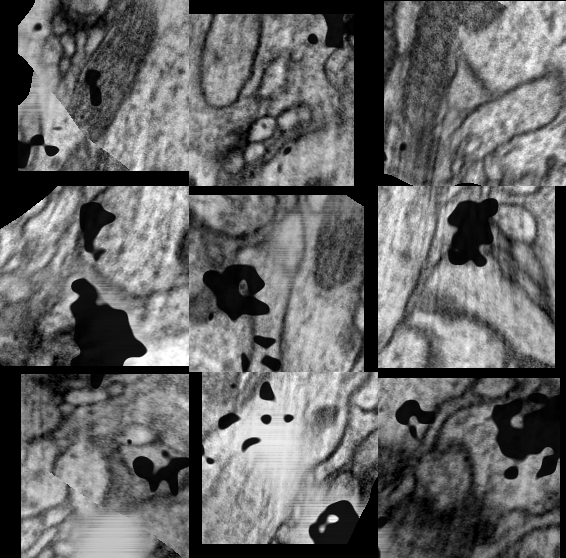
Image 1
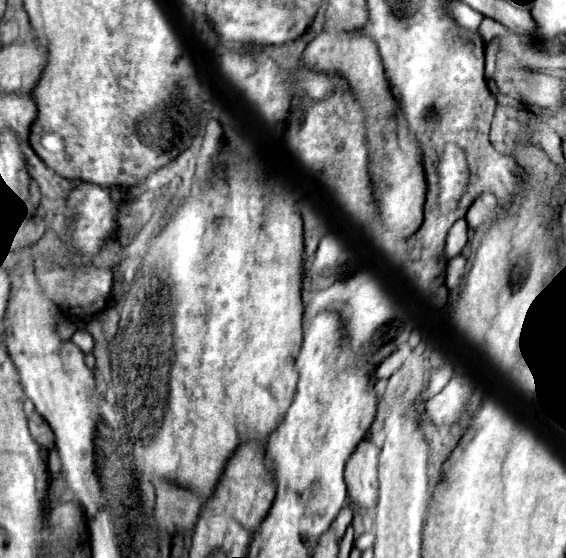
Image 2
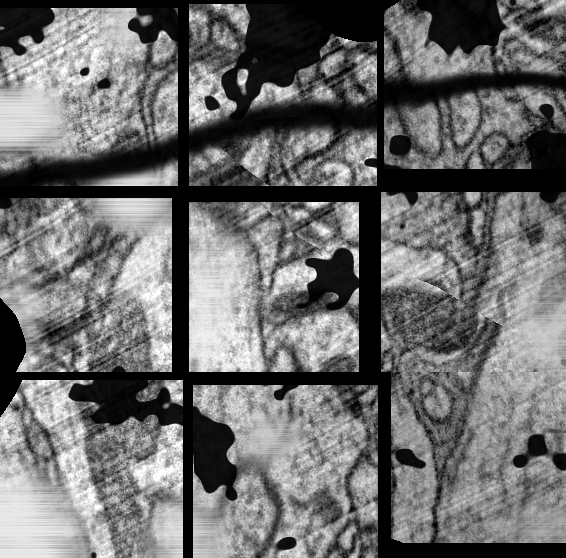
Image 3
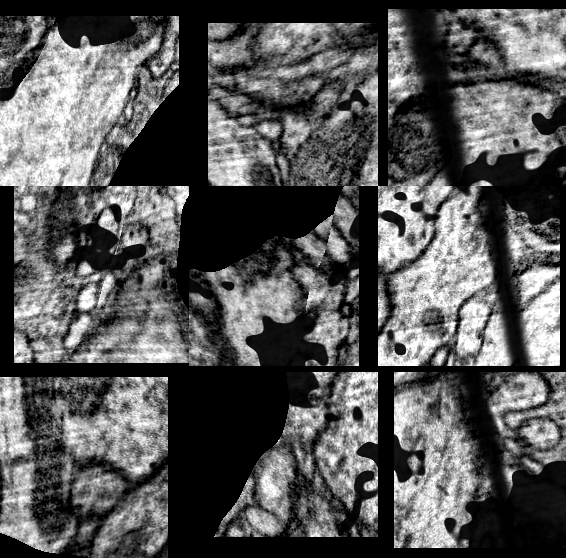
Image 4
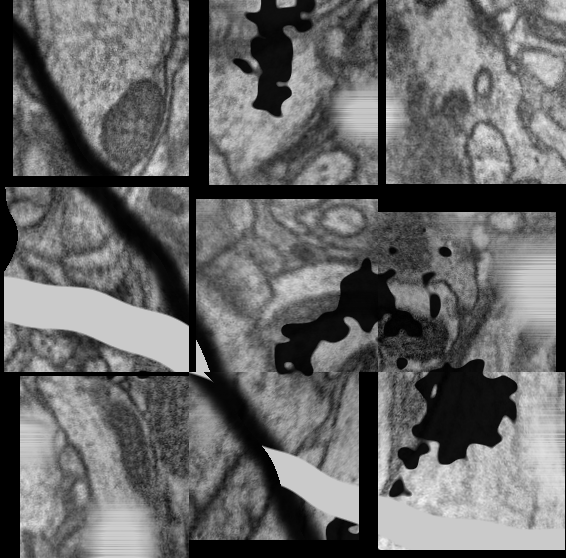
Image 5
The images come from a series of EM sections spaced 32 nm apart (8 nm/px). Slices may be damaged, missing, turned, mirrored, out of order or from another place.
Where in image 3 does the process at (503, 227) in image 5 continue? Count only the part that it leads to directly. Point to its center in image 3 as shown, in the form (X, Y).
(495, 150)

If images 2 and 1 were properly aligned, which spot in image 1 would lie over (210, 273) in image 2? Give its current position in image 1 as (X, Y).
(180, 39)

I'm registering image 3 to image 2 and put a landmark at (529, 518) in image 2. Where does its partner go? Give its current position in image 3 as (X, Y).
(531, 522)

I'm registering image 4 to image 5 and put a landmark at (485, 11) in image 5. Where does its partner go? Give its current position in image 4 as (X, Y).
(331, 255)

